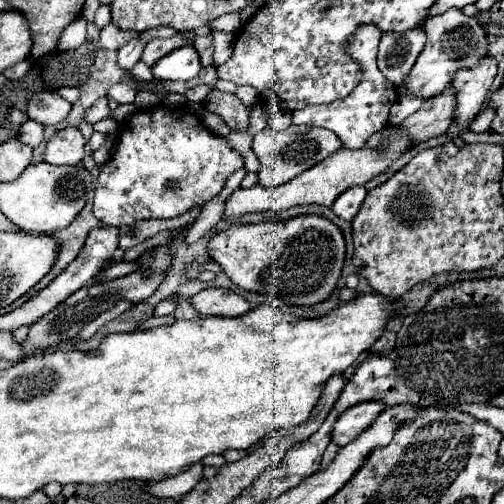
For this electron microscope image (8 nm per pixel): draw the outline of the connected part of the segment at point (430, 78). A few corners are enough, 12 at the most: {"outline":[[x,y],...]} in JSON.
{"outline":[[460,8],[430,18],[406,92],[432,98],[488,52]]}

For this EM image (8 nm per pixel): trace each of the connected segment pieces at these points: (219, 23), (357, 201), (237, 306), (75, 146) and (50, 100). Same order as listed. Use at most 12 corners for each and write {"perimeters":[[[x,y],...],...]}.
{"perimeters":[[[238,12],[212,20],[210,32],[236,34],[240,24]],[[352,186],[332,204],[334,214],[350,222],[358,214],[366,190]],[[204,288],[192,298],[202,316],[242,316],[250,304],[232,290]],[[66,126],[46,142],[44,160],[76,166],[86,140]],[[40,92],[28,100],[28,118],[54,126],[72,104],[58,92]]]}

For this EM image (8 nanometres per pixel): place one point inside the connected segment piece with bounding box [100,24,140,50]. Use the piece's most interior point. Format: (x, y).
(111, 38)

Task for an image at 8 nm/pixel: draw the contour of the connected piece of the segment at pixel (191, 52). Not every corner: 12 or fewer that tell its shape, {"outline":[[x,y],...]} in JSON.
{"outline":[[184,46],[152,66],[156,80],[198,76],[198,52]]}

